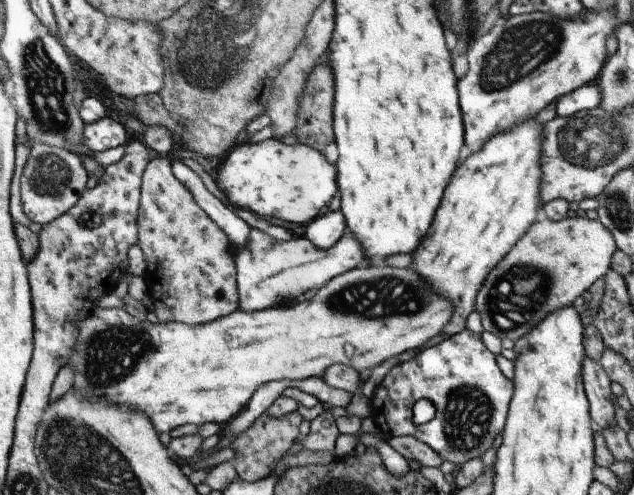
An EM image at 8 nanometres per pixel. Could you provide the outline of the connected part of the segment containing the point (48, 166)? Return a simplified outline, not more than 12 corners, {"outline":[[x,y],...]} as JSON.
{"outline":[[32,143],[21,206],[35,228],[72,208],[85,168],[63,148]]}

